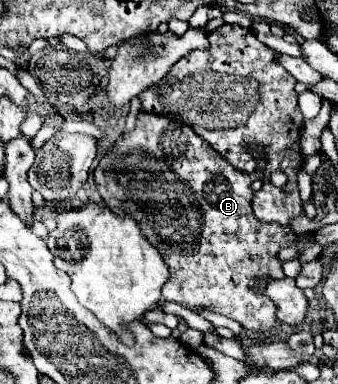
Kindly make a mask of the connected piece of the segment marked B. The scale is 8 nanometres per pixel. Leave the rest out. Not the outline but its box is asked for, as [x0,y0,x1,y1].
[94,111,298,333]

